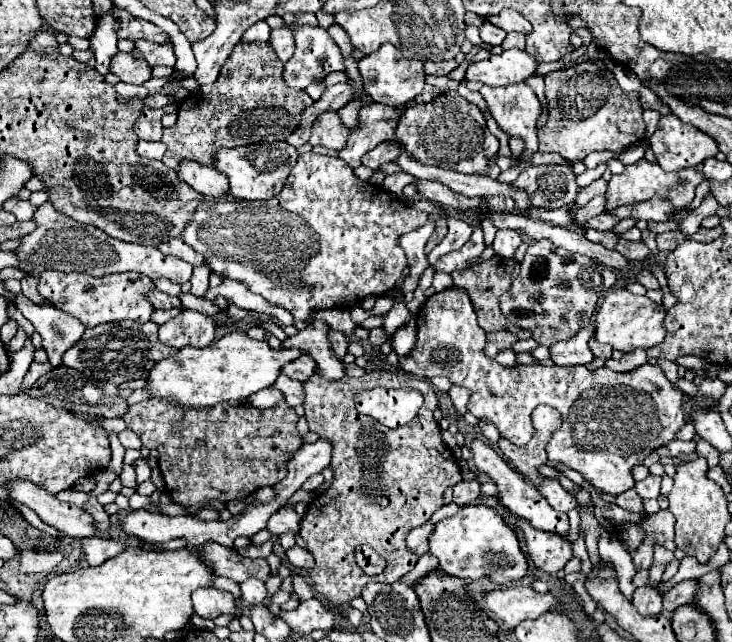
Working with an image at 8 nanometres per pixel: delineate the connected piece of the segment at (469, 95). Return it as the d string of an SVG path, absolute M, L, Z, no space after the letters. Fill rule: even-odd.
M461 83L461 85L457 87L457 93L459 93L461 97L465 97L467 101L475 103L481 111L487 111L487 103L485 103L485 99L481 97L481 93L479 93L479 91L471 91L471 89L467 89L467 85L465 85L465 83Z

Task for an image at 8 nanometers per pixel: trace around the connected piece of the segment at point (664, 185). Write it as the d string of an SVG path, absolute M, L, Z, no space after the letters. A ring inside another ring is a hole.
M645 159L633 163L633 165L627 165L625 171L621 175L613 175L607 183L607 191L605 191L605 211L607 209L617 209L621 205L633 205L633 203L641 203L641 201L629 201L629 199L643 199L647 201L649 197L653 195L659 195L659 197L665 197L669 201L673 201L673 205L677 209L683 209L685 205L689 205L695 197L695 189L697 185L703 181L703 173L699 169L681 169L677 173L667 173L663 171L657 163L649 163Z

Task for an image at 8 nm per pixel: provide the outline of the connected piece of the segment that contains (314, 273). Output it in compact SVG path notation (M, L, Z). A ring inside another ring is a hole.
M303 153L297 159L297 165L291 169L285 189L269 199L269 201L203 201L197 207L197 213L191 221L191 225L185 229L185 233L181 235L181 239L185 243L189 243L195 251L203 253L207 259L207 265L211 267L211 271L227 277L227 279L235 279L245 283L253 293L265 297L269 303L273 305L281 305L285 307L293 319L301 319L305 321L309 317L309 313L319 307L319 309L351 309L353 305L361 303L367 295L383 295L387 291L391 291L395 287L395 283L401 279L401 271L407 265L407 257L405 251L399 245L399 237L409 233L411 229L417 229L421 225L427 223L427 213L413 209L411 205L401 203L397 197L393 197L393 193L385 193L385 189L371 185L369 181L361 181L355 177L353 169L349 165L345 165L345 161L341 161L339 157L329 157L329 155L315 155L315 153Z

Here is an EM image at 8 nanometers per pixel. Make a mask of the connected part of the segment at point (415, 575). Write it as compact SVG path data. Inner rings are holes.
M425 553L425 555L419 557L415 569L413 569L409 575L405 575L401 581L407 583L407 585L413 585L415 581L423 579L423 577L425 577L429 571L433 571L433 569L437 569L437 557L433 557L431 553Z

